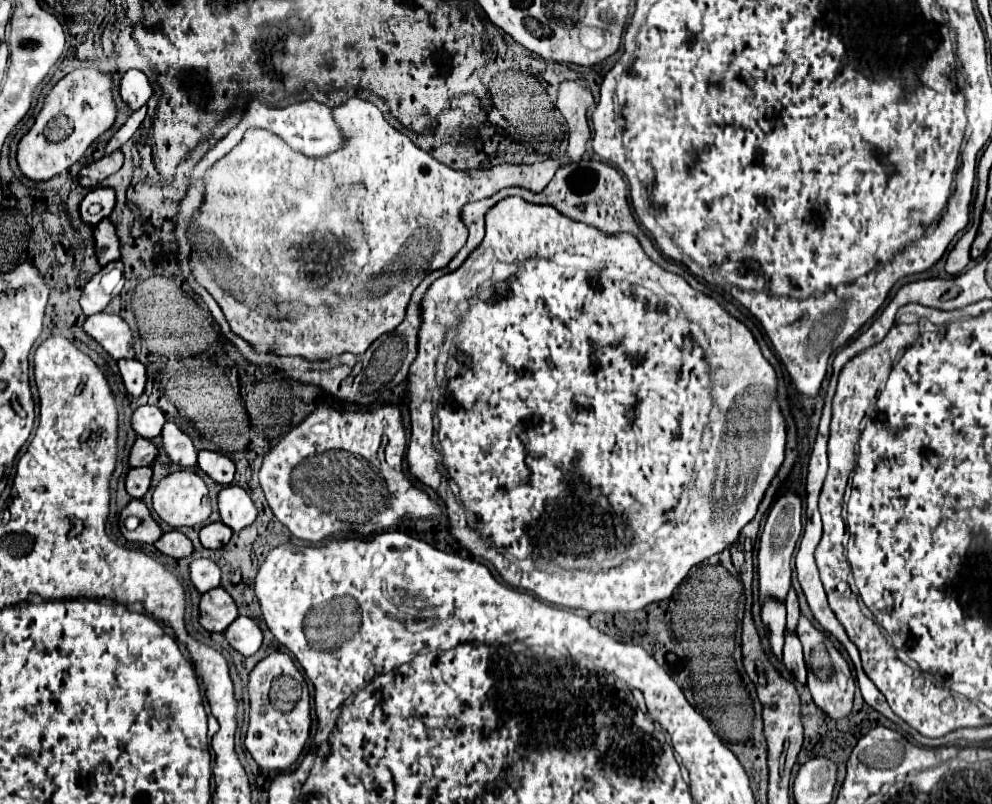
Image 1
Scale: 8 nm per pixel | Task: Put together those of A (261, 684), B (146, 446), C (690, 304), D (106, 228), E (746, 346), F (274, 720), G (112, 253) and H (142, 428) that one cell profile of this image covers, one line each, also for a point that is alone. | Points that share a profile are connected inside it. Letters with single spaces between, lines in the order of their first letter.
A F
B
C E
D G
H

